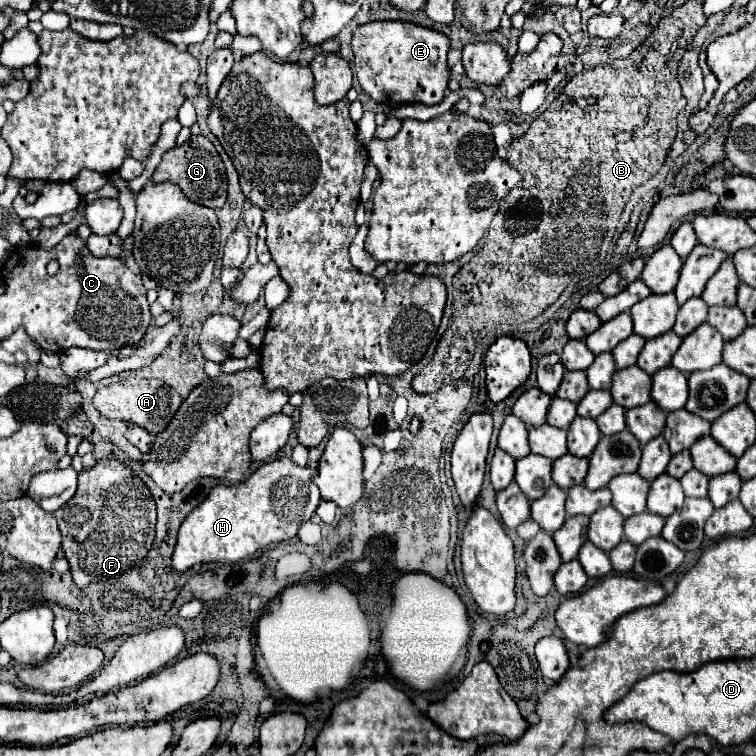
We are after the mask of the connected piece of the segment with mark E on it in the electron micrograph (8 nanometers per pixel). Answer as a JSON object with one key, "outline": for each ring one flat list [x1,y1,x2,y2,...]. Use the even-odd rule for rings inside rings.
{"outline":[[370,22,364,26,358,26,352,36,352,52,354,52,354,72,362,86,362,90,376,102,398,108,402,104,438,104,444,98,444,92,448,88,450,70,446,64,446,54,450,50,450,40,434,32,430,28,422,28,410,22]]}

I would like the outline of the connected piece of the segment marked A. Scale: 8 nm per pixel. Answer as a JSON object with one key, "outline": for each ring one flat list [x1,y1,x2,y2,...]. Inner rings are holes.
{"outline":[[126,378,100,388,94,396,94,406,102,416,112,420,122,420,122,422,134,422,146,428,150,434,162,432,168,426,168,422,174,418,180,404,182,404,182,396,162,380]]}

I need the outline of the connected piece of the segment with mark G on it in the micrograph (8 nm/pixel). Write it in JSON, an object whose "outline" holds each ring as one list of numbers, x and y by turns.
{"outline":[[194,136,182,146,174,146,162,156,162,162,152,174,152,182,172,182,182,188,184,196,200,206,222,208,226,202,226,170,220,160,220,154,206,136]]}

